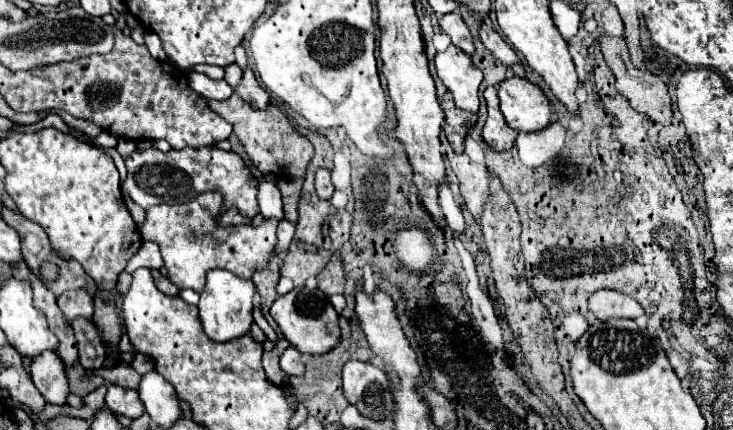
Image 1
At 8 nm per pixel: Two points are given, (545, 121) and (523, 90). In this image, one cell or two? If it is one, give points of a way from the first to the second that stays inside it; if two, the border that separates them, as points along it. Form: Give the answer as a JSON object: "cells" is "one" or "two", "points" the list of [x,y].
{"cells":"one","points":[[527,109]]}

